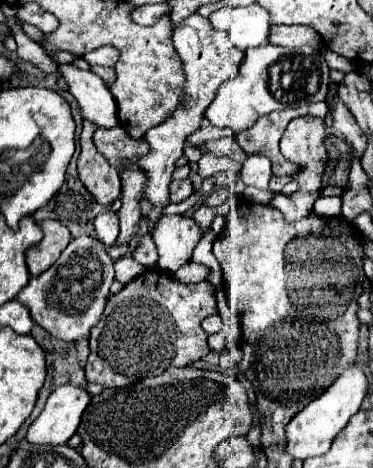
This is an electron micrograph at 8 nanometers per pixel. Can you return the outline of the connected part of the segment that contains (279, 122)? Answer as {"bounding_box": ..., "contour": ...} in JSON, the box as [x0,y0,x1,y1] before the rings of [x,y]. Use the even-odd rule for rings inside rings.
{"bounding_box":[237,102,327,176],"contour":[[[315,102],[311,106],[301,106],[295,110],[281,110],[281,112],[273,112],[267,116],[261,116],[253,128],[239,132],[237,140],[241,144],[241,148],[245,150],[245,154],[263,154],[271,160],[273,164],[273,174],[275,176],[287,176],[287,174],[297,174],[301,170],[301,166],[289,162],[287,158],[283,158],[283,154],[279,152],[279,140],[287,128],[287,124],[297,118],[297,116],[319,116],[325,118],[327,114],[327,104],[325,102]]]}

